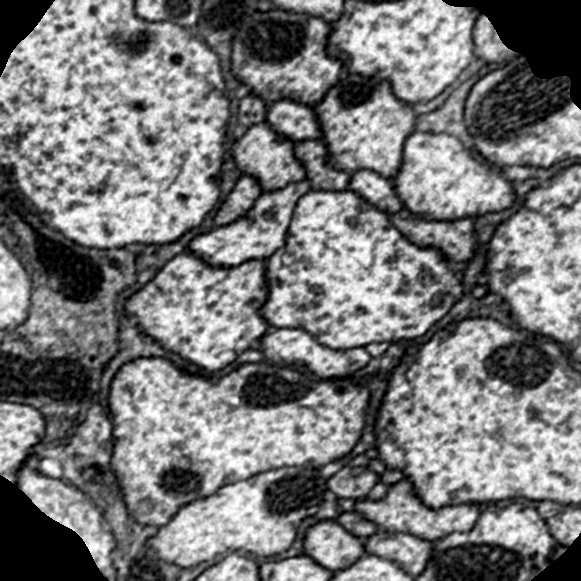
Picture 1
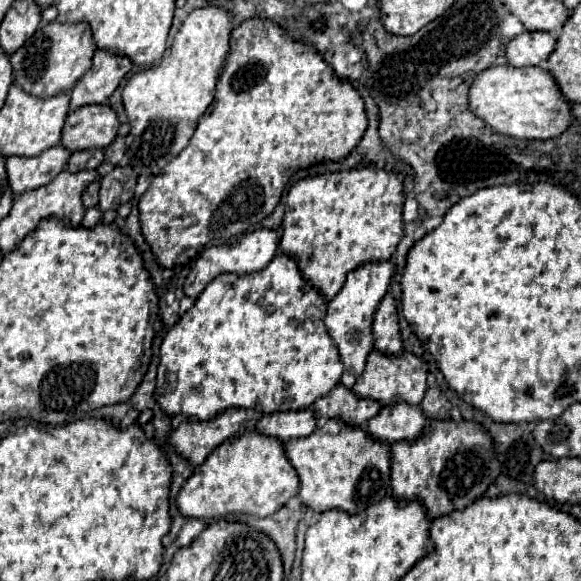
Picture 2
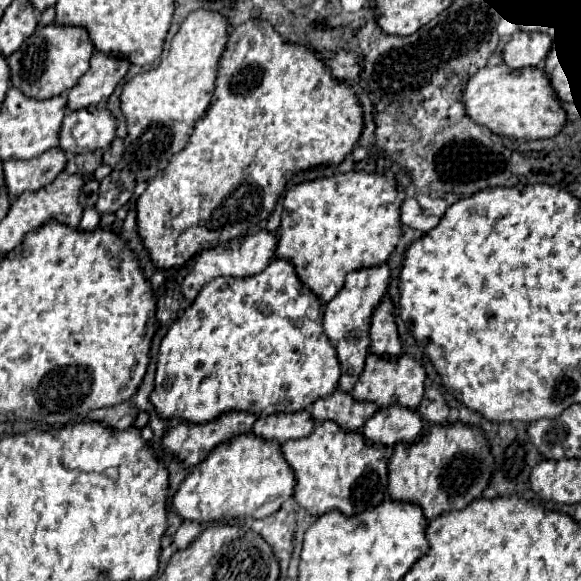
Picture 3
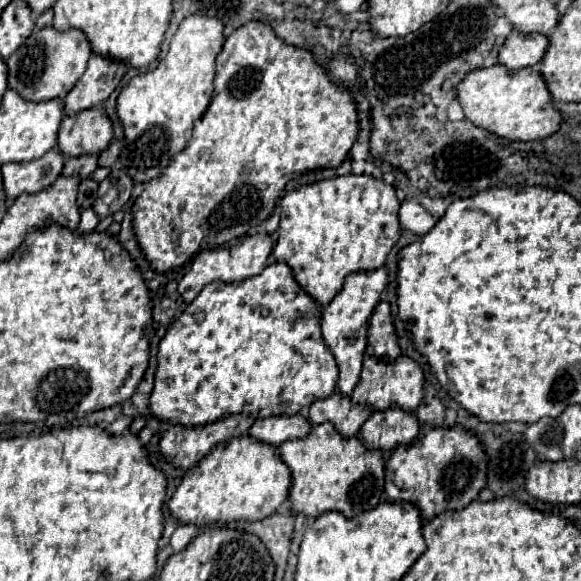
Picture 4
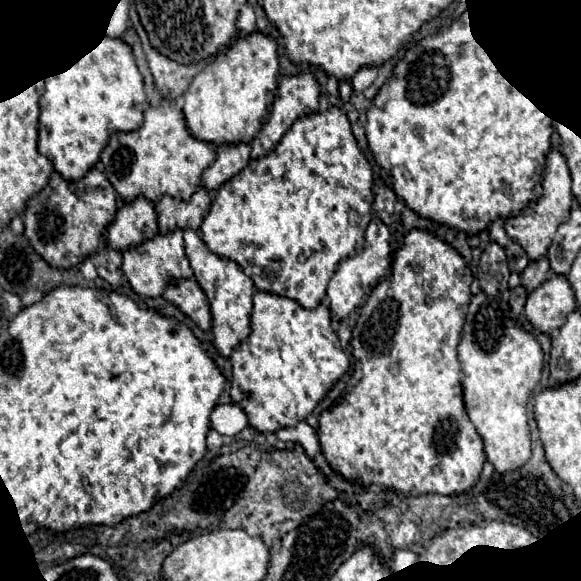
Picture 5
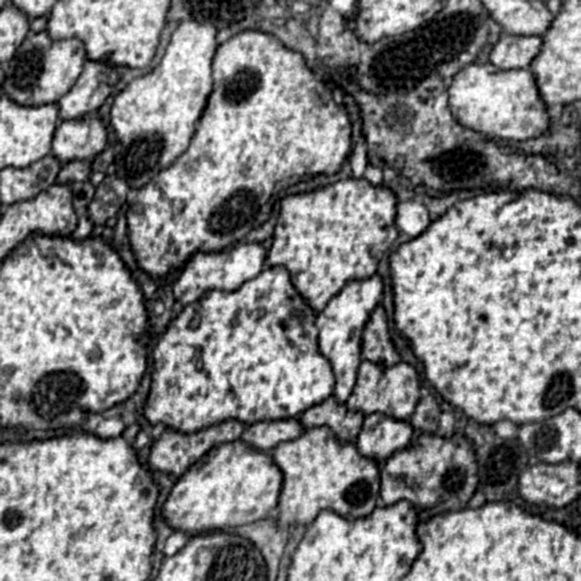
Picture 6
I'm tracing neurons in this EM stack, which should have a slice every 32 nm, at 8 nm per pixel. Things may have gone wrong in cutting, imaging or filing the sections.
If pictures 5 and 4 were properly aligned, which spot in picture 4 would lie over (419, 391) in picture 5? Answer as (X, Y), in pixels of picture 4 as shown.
(239, 136)

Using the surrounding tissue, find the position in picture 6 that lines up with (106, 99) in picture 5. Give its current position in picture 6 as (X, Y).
(338, 552)

